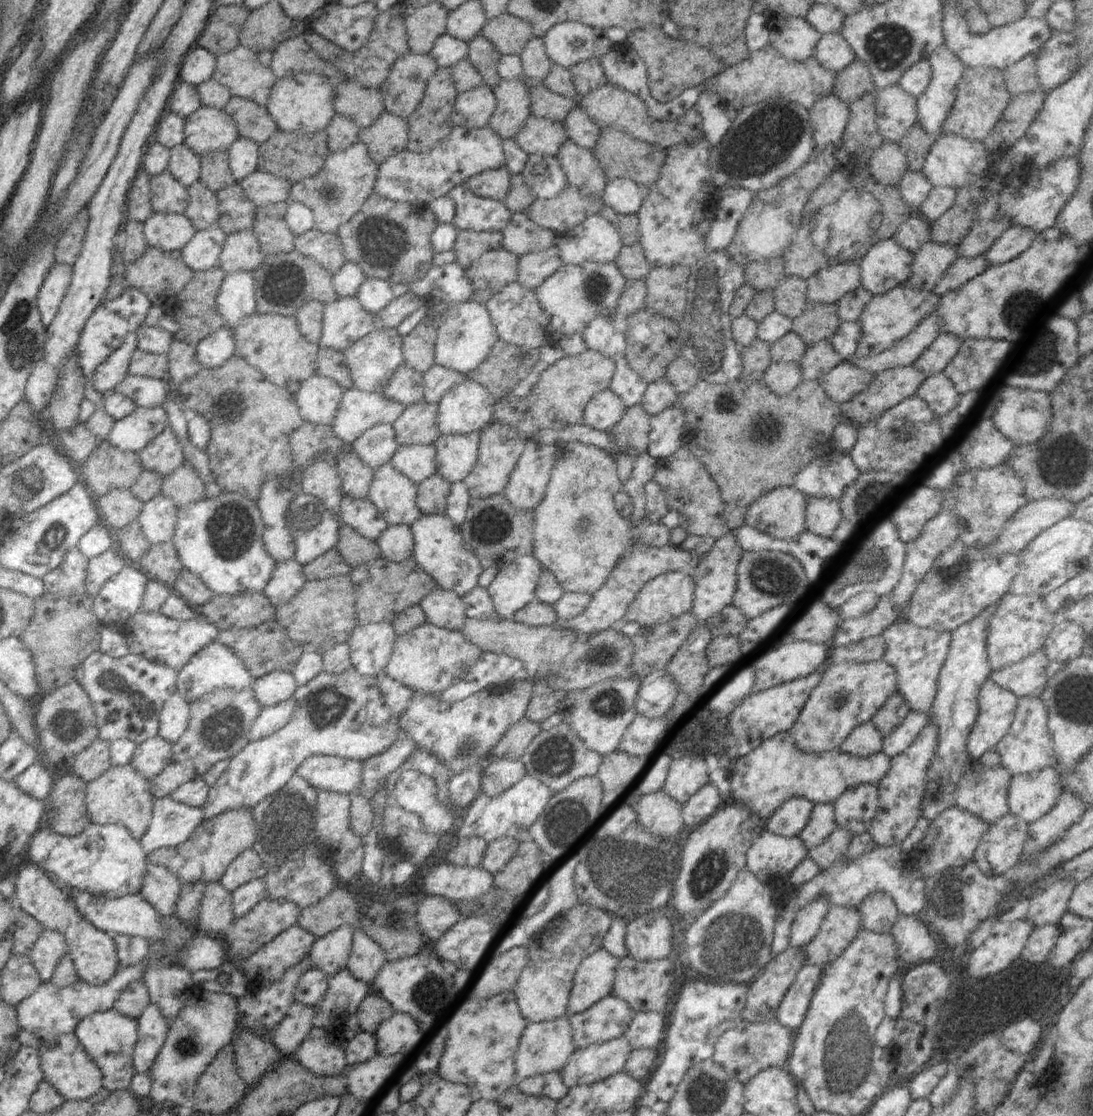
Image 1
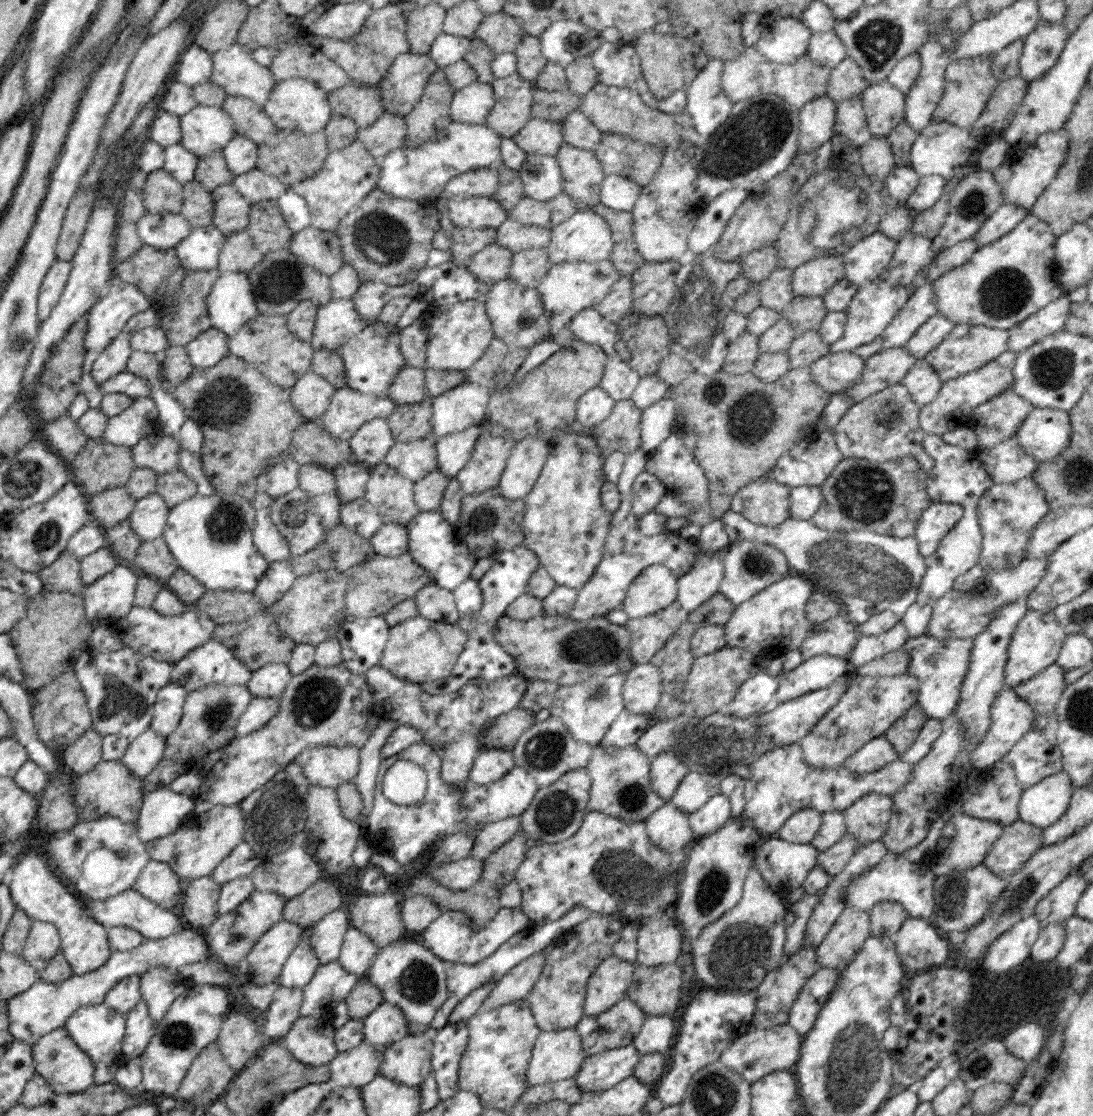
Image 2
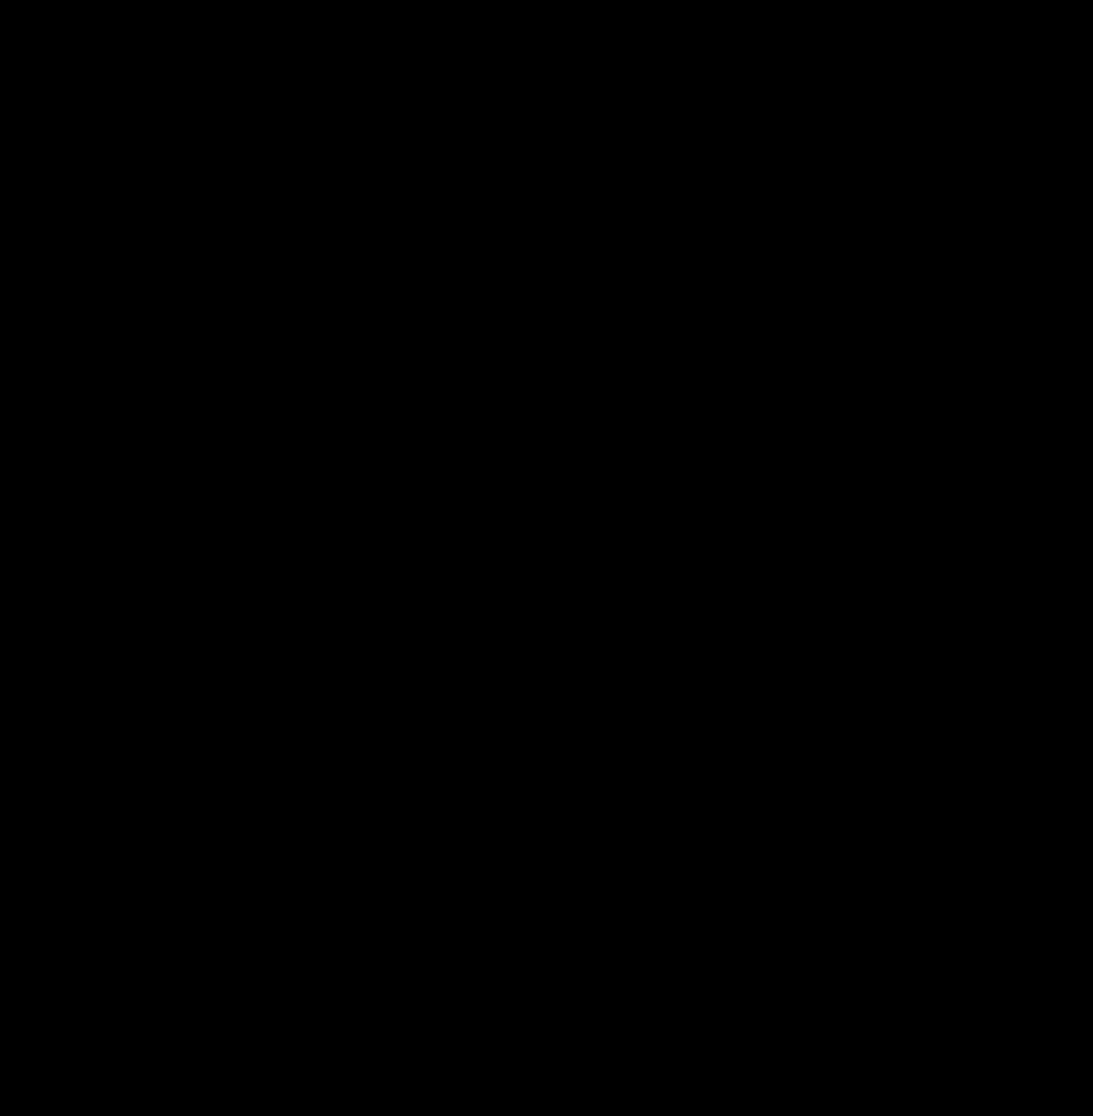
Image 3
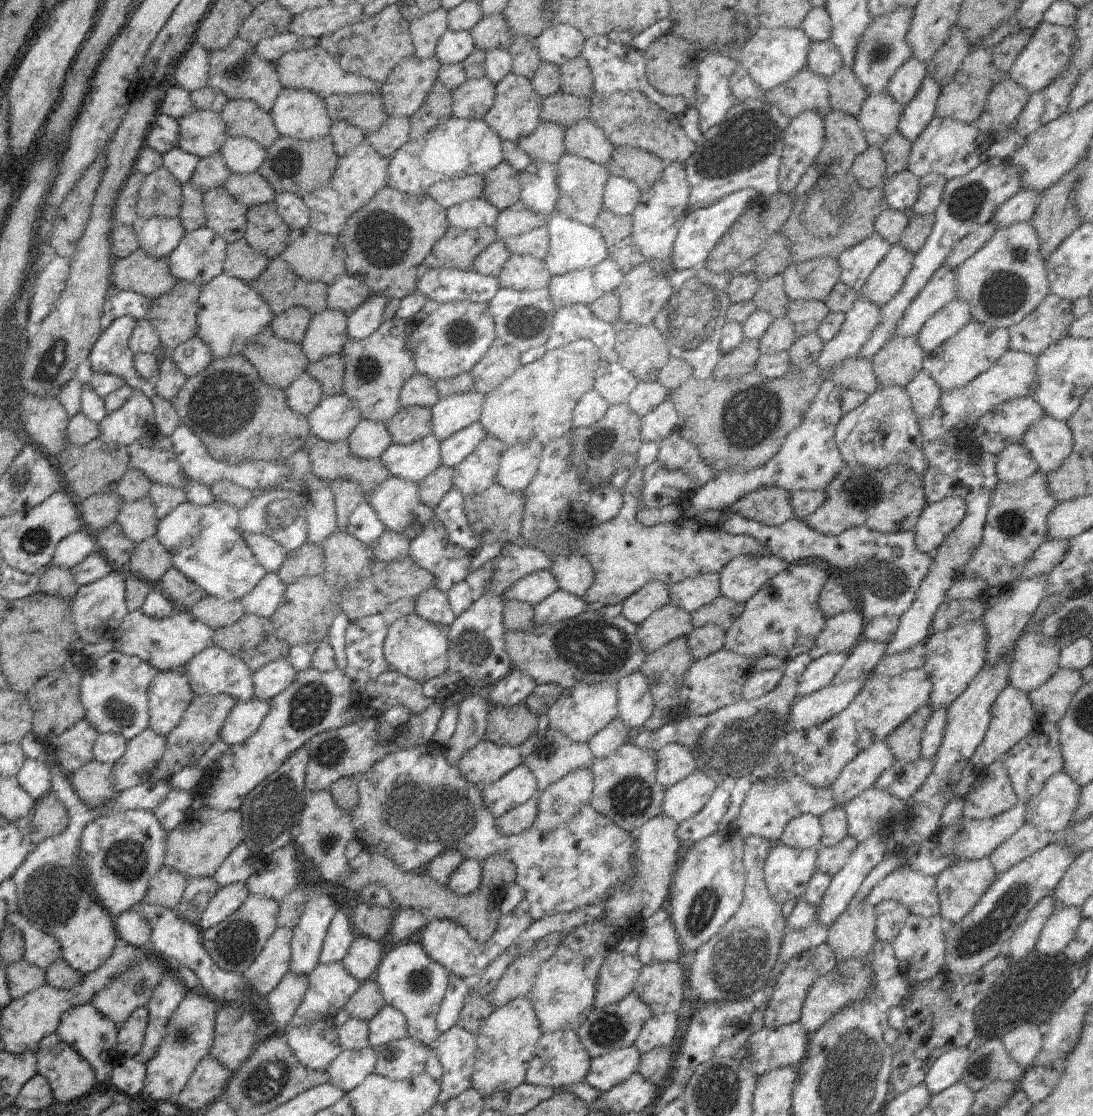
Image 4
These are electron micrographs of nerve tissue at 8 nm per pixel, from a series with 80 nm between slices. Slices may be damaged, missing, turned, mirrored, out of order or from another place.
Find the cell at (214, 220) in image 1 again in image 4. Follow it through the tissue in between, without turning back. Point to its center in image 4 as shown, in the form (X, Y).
(193, 218)

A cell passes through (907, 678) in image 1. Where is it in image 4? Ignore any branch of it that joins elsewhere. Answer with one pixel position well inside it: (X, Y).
(954, 658)

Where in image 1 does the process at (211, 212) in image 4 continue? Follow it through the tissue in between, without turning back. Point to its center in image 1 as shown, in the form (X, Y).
(238, 214)

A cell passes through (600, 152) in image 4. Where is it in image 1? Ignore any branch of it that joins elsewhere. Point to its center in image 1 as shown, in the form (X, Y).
(579, 128)

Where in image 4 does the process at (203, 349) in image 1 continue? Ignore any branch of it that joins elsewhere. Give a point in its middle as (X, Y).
(192, 357)

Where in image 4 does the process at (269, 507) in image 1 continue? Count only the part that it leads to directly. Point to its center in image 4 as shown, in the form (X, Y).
(271, 555)

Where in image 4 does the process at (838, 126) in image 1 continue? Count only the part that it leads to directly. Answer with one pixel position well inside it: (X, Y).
(806, 134)

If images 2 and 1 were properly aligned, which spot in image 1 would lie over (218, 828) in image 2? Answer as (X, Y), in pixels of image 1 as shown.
(227, 835)

